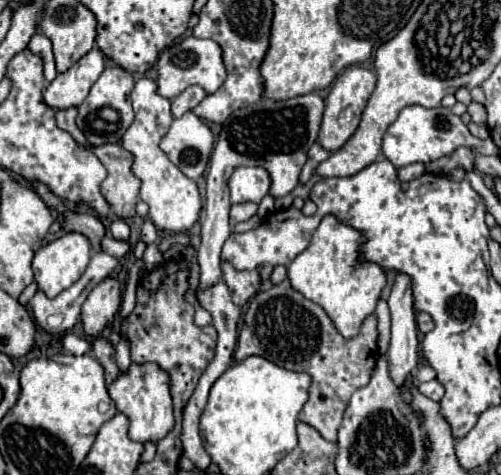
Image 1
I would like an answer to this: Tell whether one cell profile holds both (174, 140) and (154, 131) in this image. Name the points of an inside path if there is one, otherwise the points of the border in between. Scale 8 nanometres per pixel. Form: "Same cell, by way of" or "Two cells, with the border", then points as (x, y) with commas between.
Two cells, with the border (173, 119), (172, 125), (164, 138), (162, 138), (159, 147), (188, 178), (198, 181)

